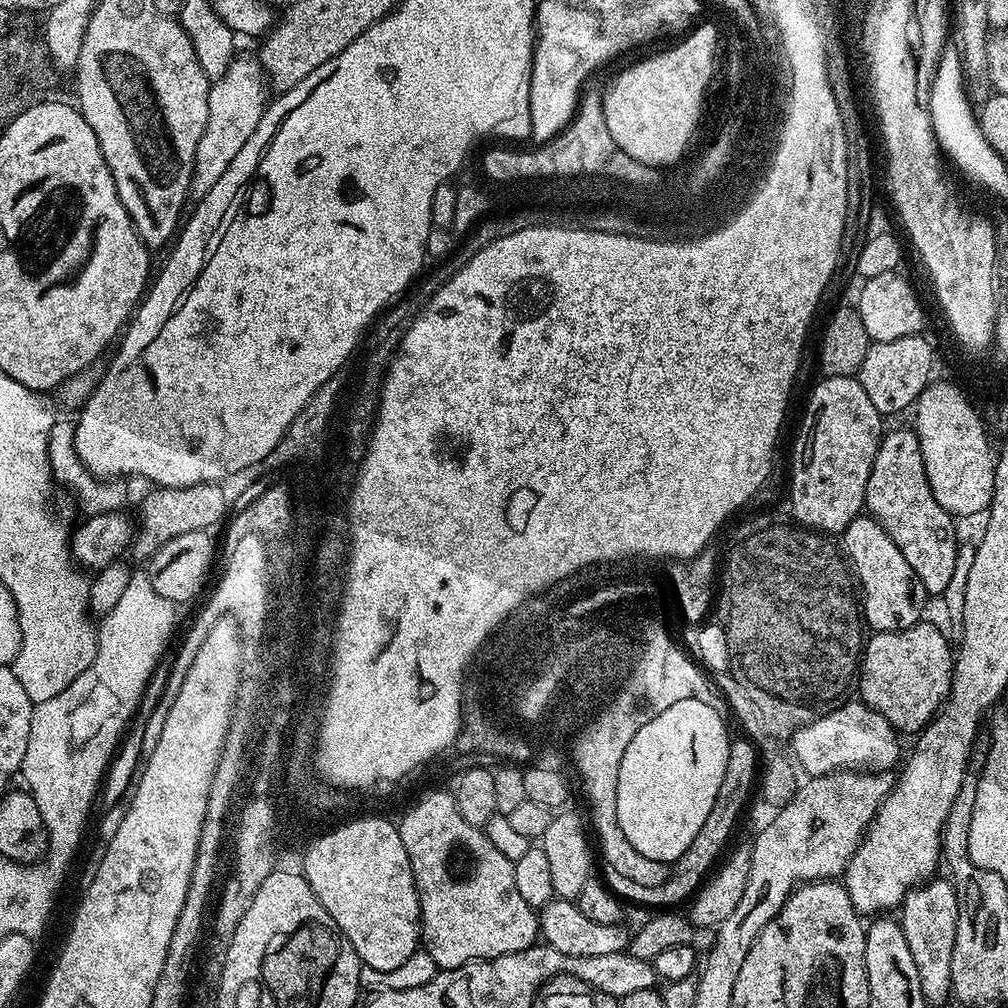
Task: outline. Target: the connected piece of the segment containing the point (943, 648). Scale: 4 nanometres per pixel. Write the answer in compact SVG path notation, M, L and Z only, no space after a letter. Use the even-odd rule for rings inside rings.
M927 622L915 624L901 632L878 632L869 635L862 649L862 663L858 669L859 699L878 714L882 714L882 718L886 718L886 722L890 722L901 733L919 733L939 712L940 705L948 699L948 691L952 689L954 652L953 649L948 649L948 644L949 637Z

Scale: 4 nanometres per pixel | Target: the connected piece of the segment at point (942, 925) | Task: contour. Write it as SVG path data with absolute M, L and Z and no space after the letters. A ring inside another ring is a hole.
M933 878L910 889L898 912L900 925L906 934L906 946L910 946L914 966L918 966L918 982L922 982L922 994L929 1006L944 1004L953 995L951 963L955 930L958 927L958 906L956 887L952 880Z

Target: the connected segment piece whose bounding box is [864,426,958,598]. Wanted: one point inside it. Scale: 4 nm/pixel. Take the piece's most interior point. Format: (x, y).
(898, 496)

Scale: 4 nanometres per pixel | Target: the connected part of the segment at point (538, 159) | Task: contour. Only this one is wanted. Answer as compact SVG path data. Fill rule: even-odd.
M596 78L589 79L582 89L580 103L576 106L576 115L572 121L565 126L558 135L553 136L551 140L543 141L539 146L532 146L529 152L511 152L508 148L492 148L484 156L483 175L491 174L492 176L505 178L516 176L532 176L532 173L571 173L587 171L596 168L601 160L607 156L609 150L610 129L604 126L603 117L600 113L600 97L604 94L602 84L596 81Z

